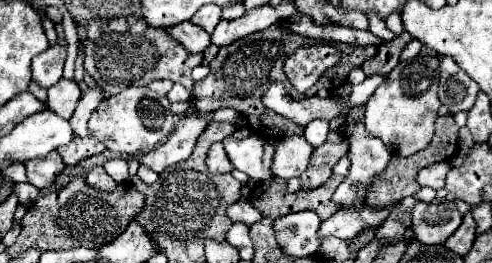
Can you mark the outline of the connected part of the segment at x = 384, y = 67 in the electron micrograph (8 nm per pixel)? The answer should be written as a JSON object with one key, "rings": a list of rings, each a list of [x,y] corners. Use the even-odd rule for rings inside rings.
{"rings":[[[402,32],[400,36],[396,36],[392,42],[382,42],[378,46],[378,52],[376,56],[368,58],[364,64],[362,64],[362,70],[366,76],[372,76],[372,74],[390,74],[398,62],[400,62],[400,52],[404,50],[404,46],[412,40],[412,36],[408,32]]]}

